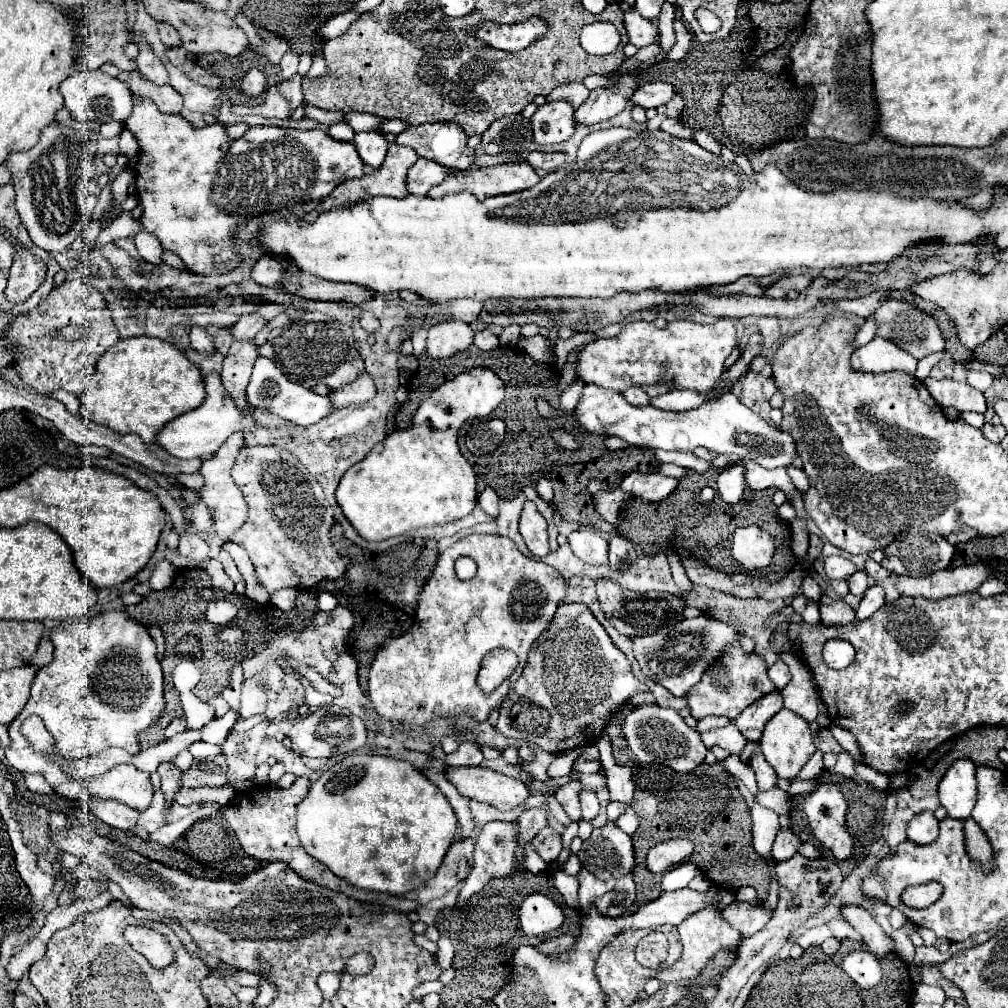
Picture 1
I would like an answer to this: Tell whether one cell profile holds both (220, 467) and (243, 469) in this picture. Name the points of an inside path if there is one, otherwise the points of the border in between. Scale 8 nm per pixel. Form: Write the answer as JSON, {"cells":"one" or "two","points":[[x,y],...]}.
{"cells":"two","points":[[231,541],[233,533],[244,525],[247,518],[246,501],[243,499],[242,491],[238,488],[231,475],[236,458],[242,448]]}

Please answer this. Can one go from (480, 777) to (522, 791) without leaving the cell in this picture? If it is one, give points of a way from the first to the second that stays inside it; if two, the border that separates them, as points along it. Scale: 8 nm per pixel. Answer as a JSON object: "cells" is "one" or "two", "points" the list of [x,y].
{"cells":"one","points":[[500,790]]}

